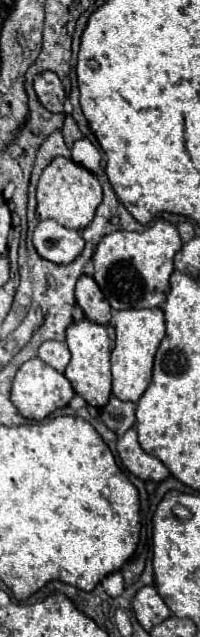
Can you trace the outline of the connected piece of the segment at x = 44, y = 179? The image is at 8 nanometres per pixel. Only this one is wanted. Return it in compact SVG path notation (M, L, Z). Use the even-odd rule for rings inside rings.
M54 158L44 168L44 172L38 180L36 200L38 200L38 206L36 206L38 220L52 218L66 228L82 230L92 222L94 212L96 212L98 204L102 202L102 186L92 172L86 172L86 168L82 168L80 164L74 164L74 160Z

